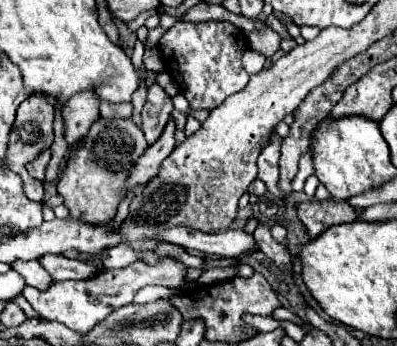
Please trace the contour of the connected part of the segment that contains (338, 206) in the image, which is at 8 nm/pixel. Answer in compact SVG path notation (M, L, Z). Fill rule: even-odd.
M307 200L295 204L299 220L305 224L309 236L319 236L325 228L333 224L345 224L359 220L359 210L353 208L347 200Z

